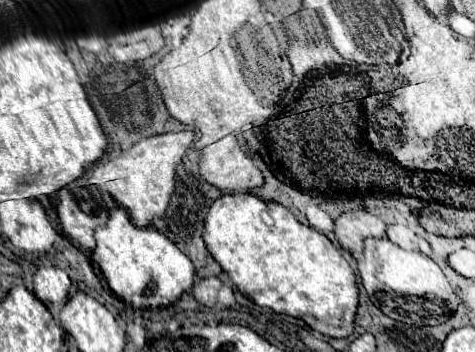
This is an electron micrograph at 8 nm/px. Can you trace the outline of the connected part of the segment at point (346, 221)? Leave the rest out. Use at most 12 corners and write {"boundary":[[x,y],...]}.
{"boundary":[[364,210],[334,220],[344,250],[360,254],[368,236],[386,234],[386,224]]}

